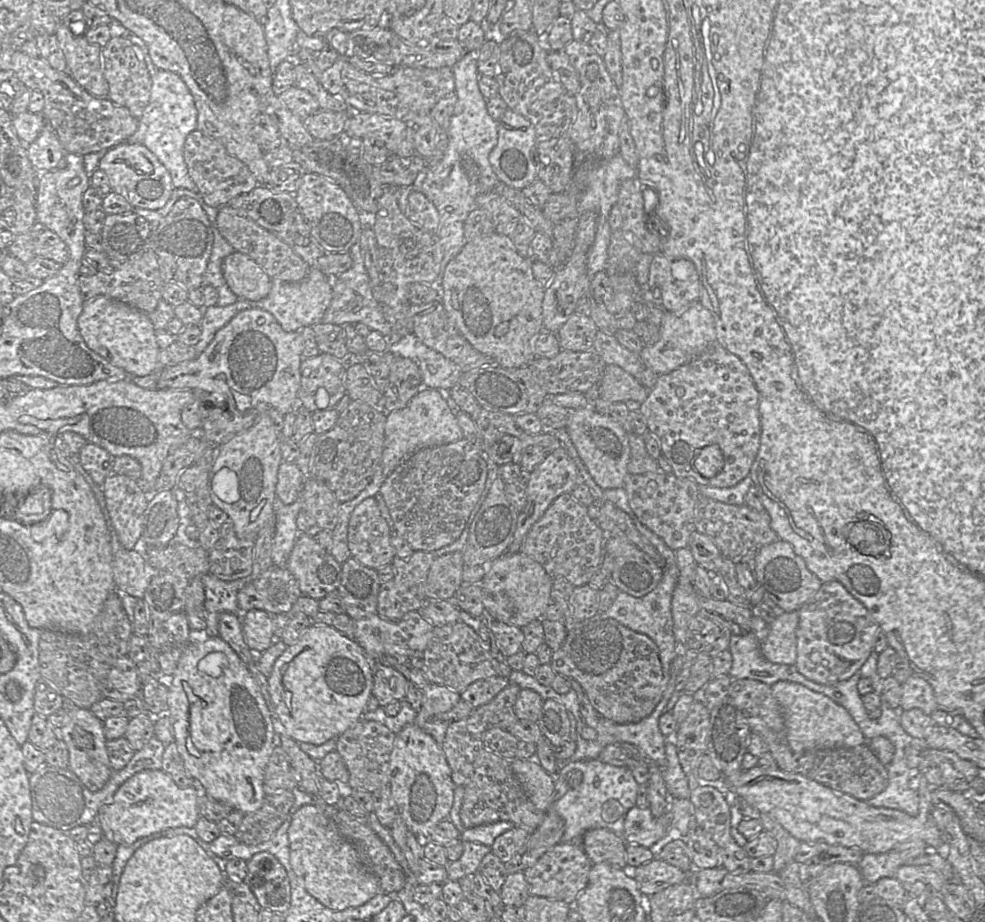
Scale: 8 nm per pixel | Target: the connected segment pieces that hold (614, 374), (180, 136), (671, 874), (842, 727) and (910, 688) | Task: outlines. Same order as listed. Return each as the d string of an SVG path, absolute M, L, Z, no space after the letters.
M606 365L598 383L600 395L613 403L634 400L643 403L649 390L617 365Z
M131 32L128 34L128 40L141 49L152 86L149 103L138 119L138 128L126 142L147 147L169 172L174 188L198 192L197 186L189 176L183 157L184 142L188 134L197 129L197 109L194 98L178 74L159 69L154 65L148 48L141 38Z
M655 859L634 869L633 878L644 896L654 895L672 885L687 880L687 873L661 860Z
M778 681L771 685L771 690L782 708L787 741L794 753L866 744L865 737L847 710L826 695L790 681Z
M911 674L907 680L902 683L900 704L902 710L918 708L925 714L931 715L937 706L933 688L924 678Z

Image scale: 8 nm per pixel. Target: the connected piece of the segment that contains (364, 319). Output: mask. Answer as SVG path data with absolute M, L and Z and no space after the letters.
M358 243L351 246L349 253L352 258L352 266L345 272L339 274L332 279L332 298L328 308L326 309L321 322L336 325L354 324L361 322L371 330L376 330L383 337L390 336L391 327L385 320L382 311L373 298L370 279L367 274L362 251Z

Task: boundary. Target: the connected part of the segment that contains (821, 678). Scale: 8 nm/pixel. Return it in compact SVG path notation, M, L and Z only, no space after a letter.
M839 581L822 583L818 591L799 609L796 631L797 657L795 666L807 679L819 684L845 681L860 670L872 651L876 631L880 628L866 607Z

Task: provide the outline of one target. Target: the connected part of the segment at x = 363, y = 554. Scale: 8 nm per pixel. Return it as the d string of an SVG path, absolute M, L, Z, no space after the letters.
M368 497L351 513L348 548L359 563L374 570L391 564L396 556L391 532L375 497Z

